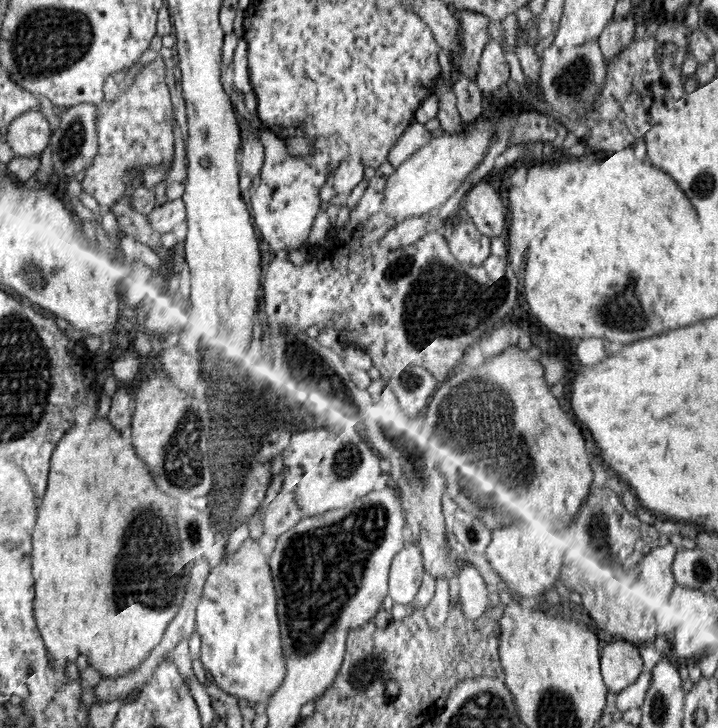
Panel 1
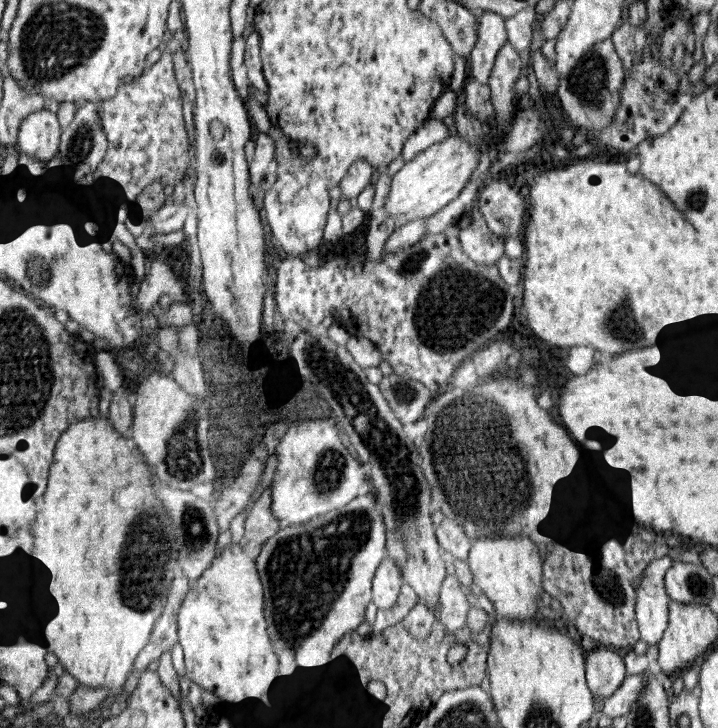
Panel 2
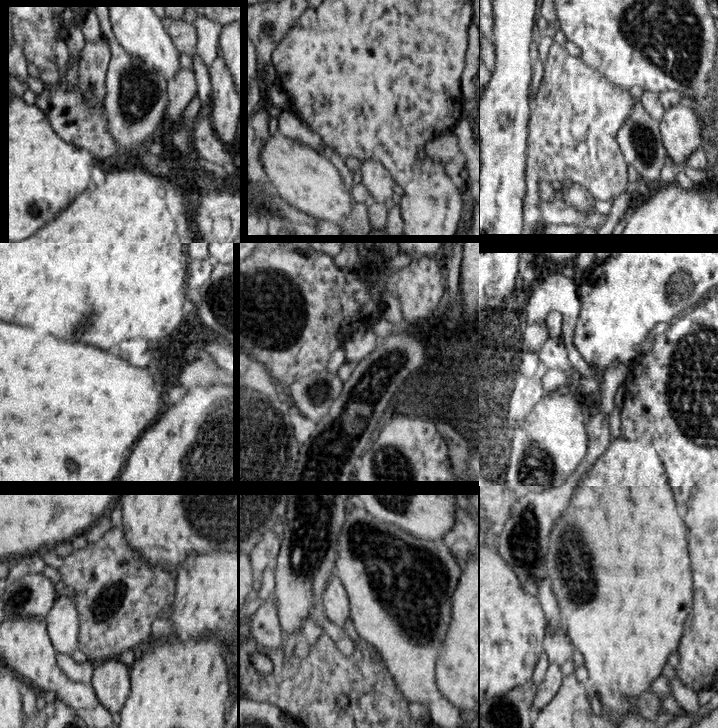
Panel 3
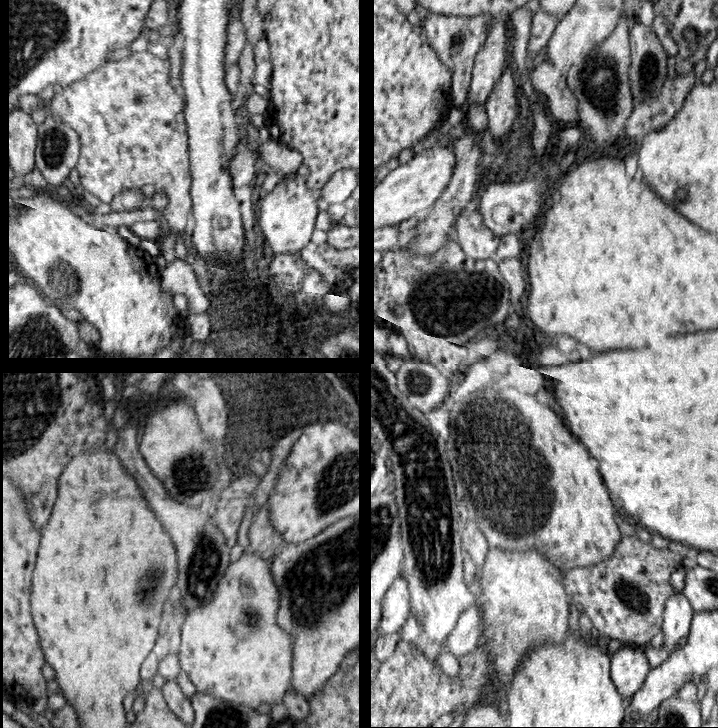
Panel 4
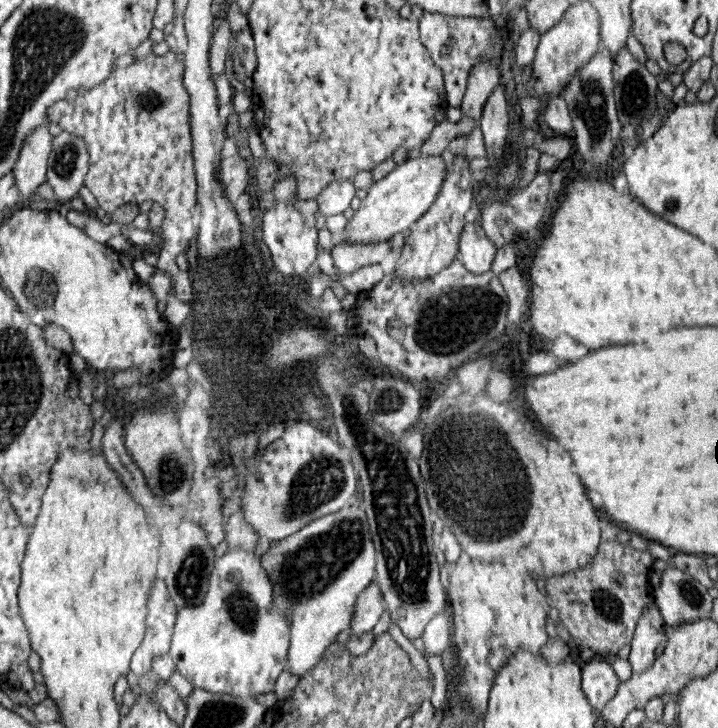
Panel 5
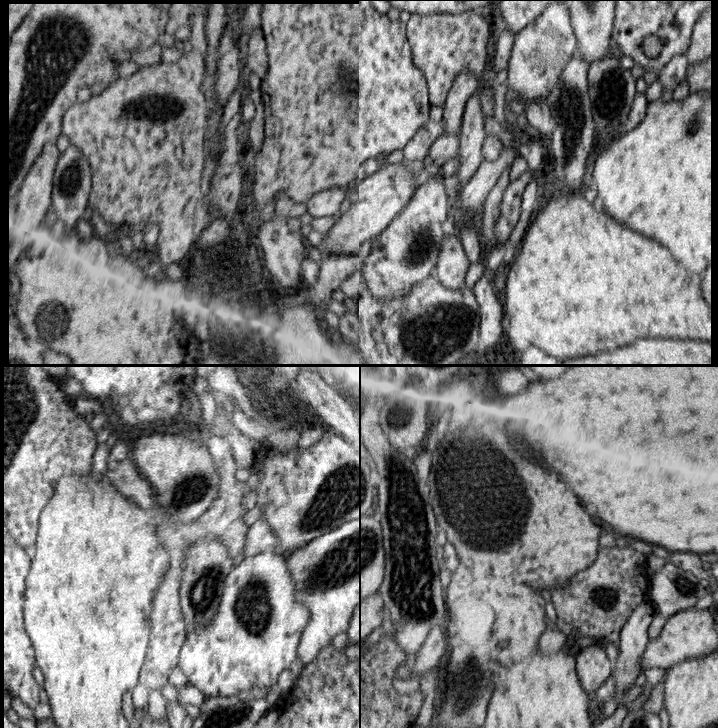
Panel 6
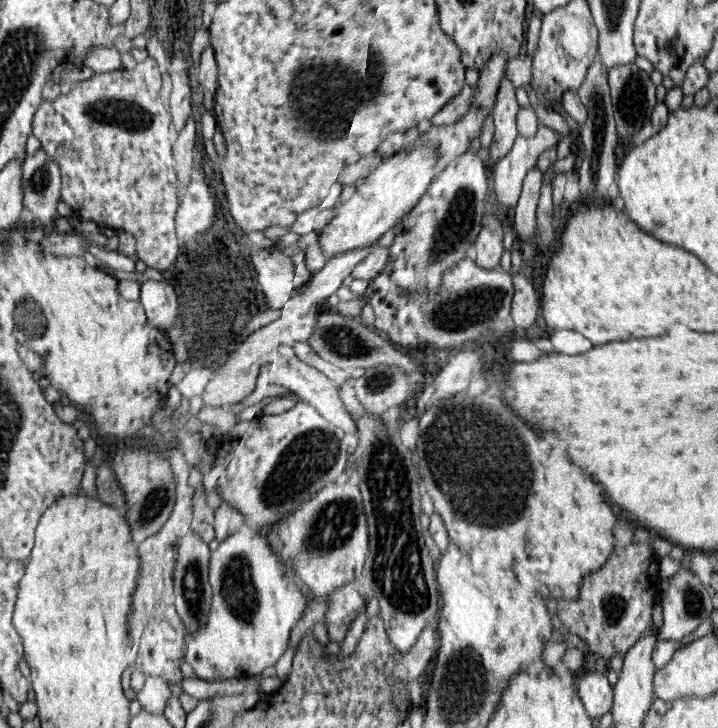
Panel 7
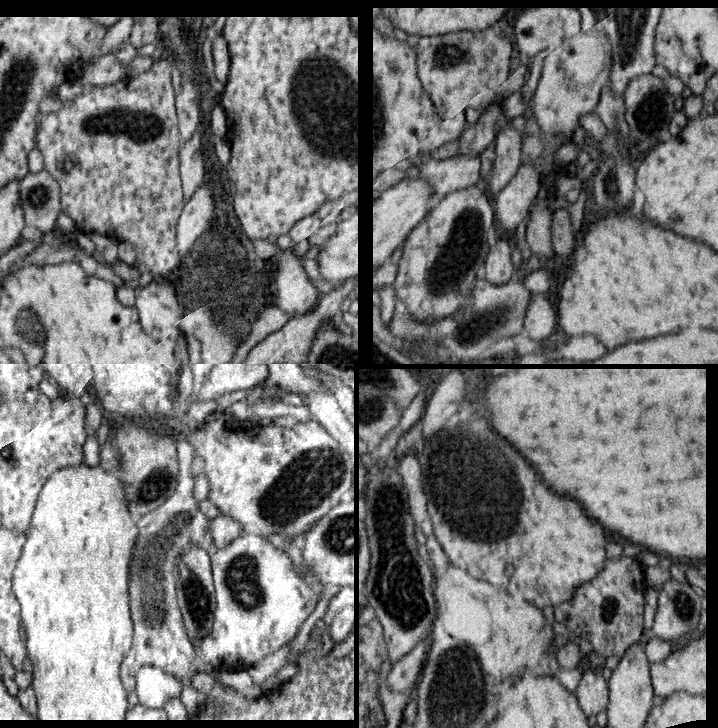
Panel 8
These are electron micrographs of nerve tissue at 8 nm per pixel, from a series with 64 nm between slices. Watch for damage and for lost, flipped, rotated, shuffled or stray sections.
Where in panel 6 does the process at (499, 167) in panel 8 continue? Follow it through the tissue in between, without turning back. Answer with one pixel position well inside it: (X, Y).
(472, 136)

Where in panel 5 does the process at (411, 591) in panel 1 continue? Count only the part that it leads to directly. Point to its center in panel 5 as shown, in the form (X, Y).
(369, 608)

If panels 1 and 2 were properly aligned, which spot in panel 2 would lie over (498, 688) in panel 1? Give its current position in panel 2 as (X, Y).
(484, 692)

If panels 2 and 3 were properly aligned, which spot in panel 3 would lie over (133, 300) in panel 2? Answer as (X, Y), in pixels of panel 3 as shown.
(583, 310)

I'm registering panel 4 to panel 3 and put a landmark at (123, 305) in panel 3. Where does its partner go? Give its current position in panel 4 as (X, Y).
(586, 307)

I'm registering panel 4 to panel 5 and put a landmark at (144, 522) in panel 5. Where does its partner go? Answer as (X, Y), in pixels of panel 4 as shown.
(155, 531)

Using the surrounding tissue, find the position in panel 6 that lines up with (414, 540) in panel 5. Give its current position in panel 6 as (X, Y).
(422, 549)

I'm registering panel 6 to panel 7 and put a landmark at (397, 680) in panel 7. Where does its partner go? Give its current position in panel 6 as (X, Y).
(401, 687)

